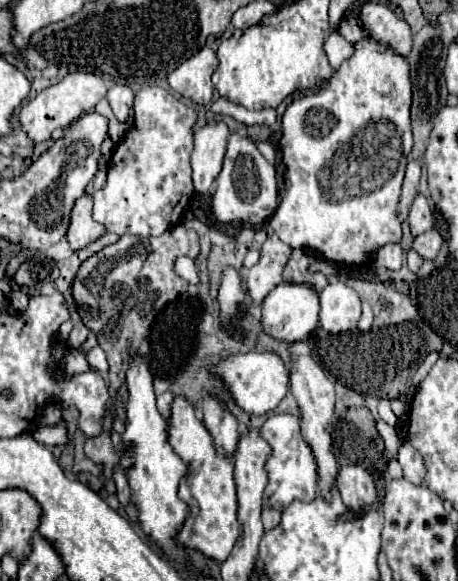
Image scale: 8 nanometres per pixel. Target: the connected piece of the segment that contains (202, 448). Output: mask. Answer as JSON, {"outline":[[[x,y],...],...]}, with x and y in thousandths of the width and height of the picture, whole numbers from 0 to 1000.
{"outline":[[[397,678],[380,682],[371,695],[371,719],[362,726],[367,726],[362,744],[371,768],[397,788],[397,795],[415,802],[389,843],[389,854],[397,857],[397,864],[406,864],[415,885],[380,929],[485,971],[485,964],[498,960],[520,926],[520,895],[515,895],[520,857],[511,836],[511,792],[502,785],[476,781],[463,747],[450,740],[445,726],[428,719],[428,706],[406,682]]]}

